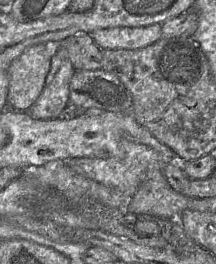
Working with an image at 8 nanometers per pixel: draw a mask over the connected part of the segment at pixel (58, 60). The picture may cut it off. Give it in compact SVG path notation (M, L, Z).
M55 45L43 91L26 111L27 114L38 120L61 117L68 105L69 84L75 71L67 51Z

